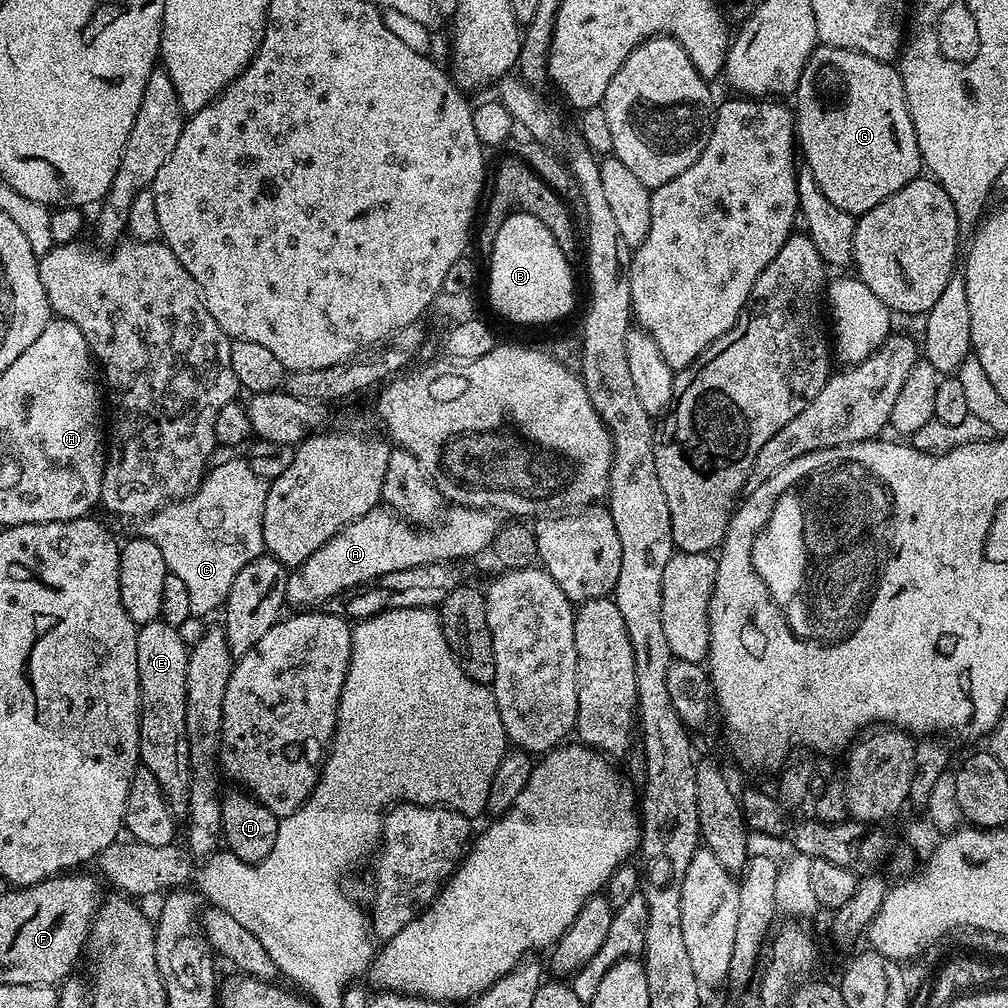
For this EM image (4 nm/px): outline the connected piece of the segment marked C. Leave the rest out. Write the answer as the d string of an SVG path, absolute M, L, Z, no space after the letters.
M247 459L224 460L217 468L212 466L207 469L195 492L165 504L151 516L145 516L139 521L139 535L154 542L154 546L162 550L169 573L175 579L177 576L181 586L188 591L188 608L194 615L206 616L214 608L223 609L230 588L234 586L234 578L238 578L238 570L259 559L265 551L264 511L267 493L268 484L258 474L254 474Z

